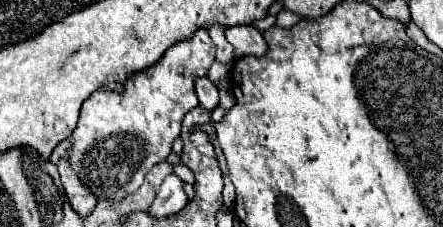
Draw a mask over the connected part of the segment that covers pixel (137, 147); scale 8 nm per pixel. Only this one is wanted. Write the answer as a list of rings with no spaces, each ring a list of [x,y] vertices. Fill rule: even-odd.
[[[197,29],[191,39],[179,41],[171,49],[167,49],[167,53],[163,53],[163,57],[155,65],[127,77],[123,91],[111,91],[107,87],[101,87],[83,103],[79,123],[73,133],[75,143],[71,149],[71,165],[75,173],[79,173],[79,179],[97,197],[107,201],[119,201],[135,193],[141,187],[145,175],[153,169],[153,165],[167,159],[173,141],[181,133],[181,121],[185,113],[199,105],[195,93],[195,79],[207,75],[209,65],[215,61],[215,51],[217,45],[211,41],[207,29]]]

